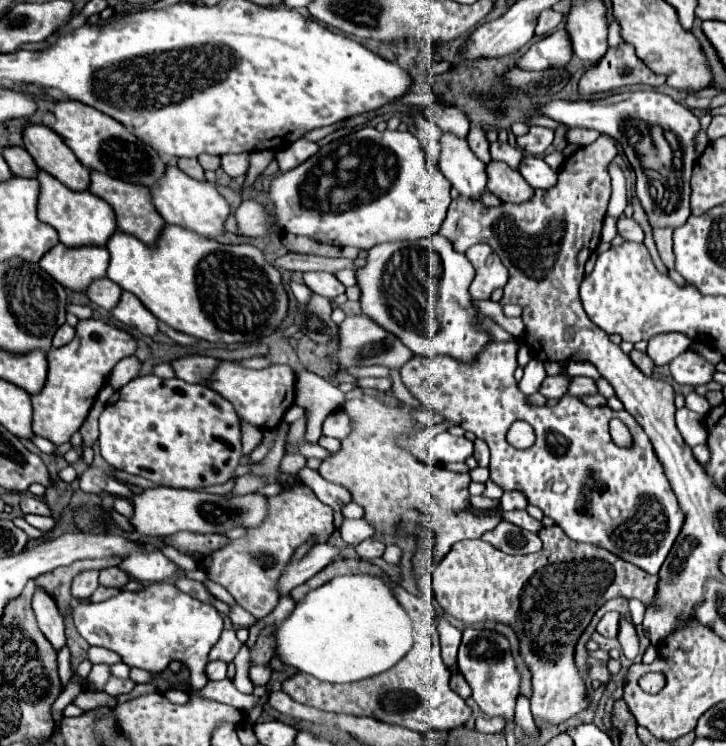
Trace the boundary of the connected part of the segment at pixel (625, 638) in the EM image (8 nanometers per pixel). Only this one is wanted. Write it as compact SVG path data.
M624 618L620 620L620 632L618 632L618 642L622 646L622 652L626 658L634 658L638 654L638 648L640 648L640 640L638 640L638 634L636 634L636 628L626 622Z

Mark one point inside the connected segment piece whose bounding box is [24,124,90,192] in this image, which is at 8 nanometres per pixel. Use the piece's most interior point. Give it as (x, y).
(51, 154)

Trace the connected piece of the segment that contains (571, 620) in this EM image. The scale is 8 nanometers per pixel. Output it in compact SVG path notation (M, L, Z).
M558 526L542 528L538 536L542 538L544 546L538 554L529 555L504 554L482 540L460 540L452 546L452 550L434 570L432 588L436 594L436 602L442 606L442 610L454 618L462 618L464 624L494 620L508 624L516 632L520 656L532 674L530 710L536 726L542 730L550 724L564 724L566 720L590 706L590 694L574 662L574 650L580 634L590 624L598 606L618 596L638 598L644 606L648 606L654 602L658 576L642 572L638 566L620 560L604 548L572 542Z

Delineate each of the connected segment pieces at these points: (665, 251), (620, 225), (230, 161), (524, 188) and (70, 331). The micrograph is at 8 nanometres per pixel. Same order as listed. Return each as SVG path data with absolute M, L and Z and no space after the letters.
M662 228L662 230L654 230L654 240L660 252L662 262L666 264L668 270L674 270L674 252L672 252L672 230L670 228Z
M620 216L618 222L616 222L616 230L624 240L634 240L634 242L642 242L644 240L644 232L642 232L642 228L638 226L638 222L634 218Z
M240 152L240 154L226 154L222 156L222 168L228 176L244 176L250 166L250 152Z
M492 160L486 166L488 172L488 190L496 194L502 202L522 204L530 196L534 196L534 188L526 184L526 180L520 176L520 172L506 168L506 164Z
M64 324L64 326L60 326L58 328L58 332L54 334L54 348L60 348L60 346L64 346L64 344L68 344L72 338L74 338L74 328L72 326L68 326L68 324Z

